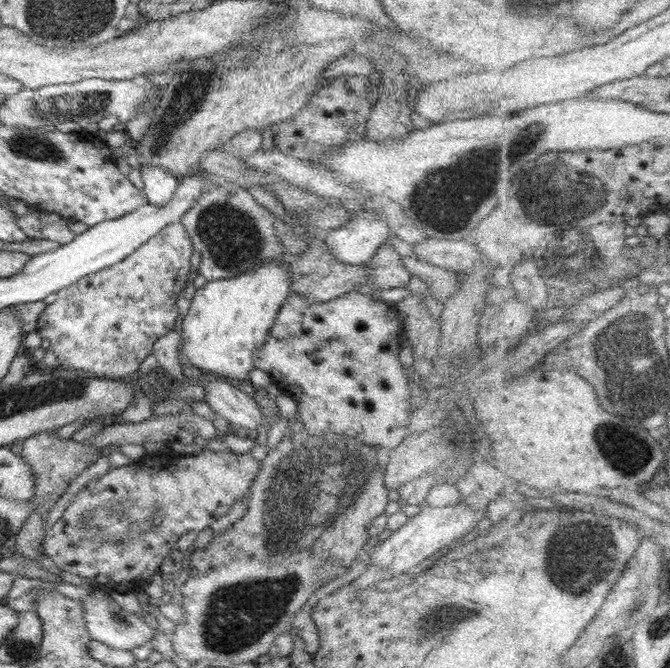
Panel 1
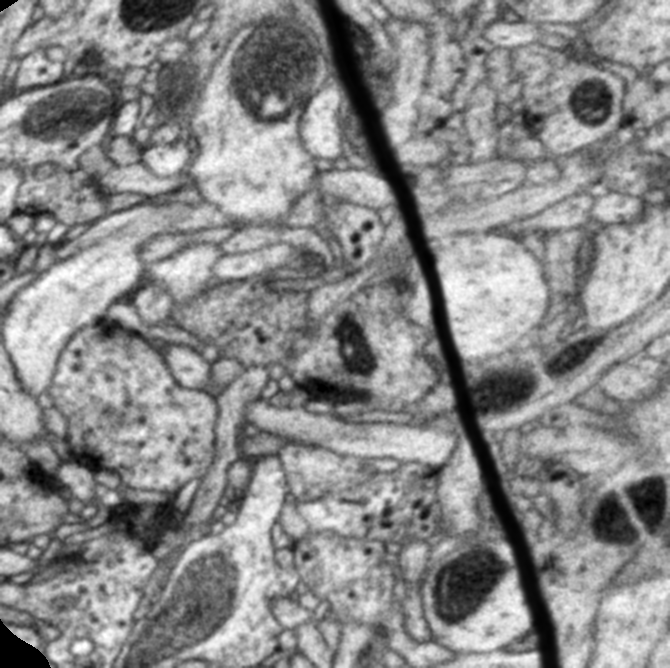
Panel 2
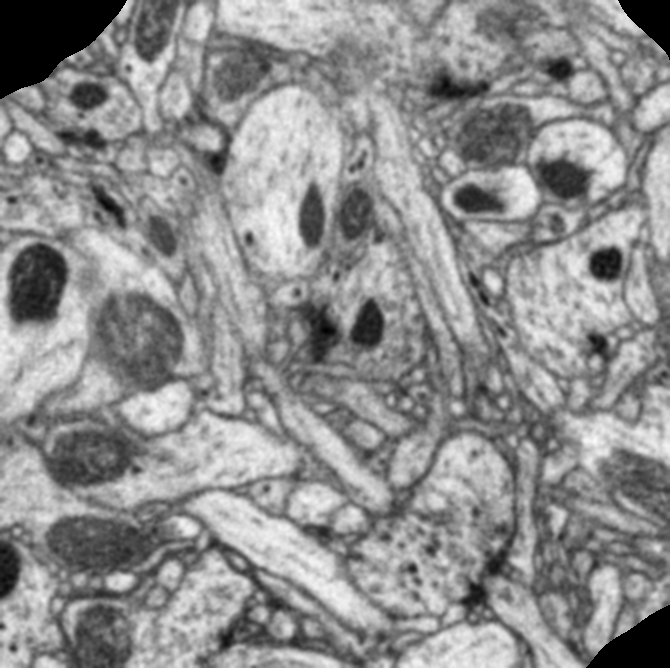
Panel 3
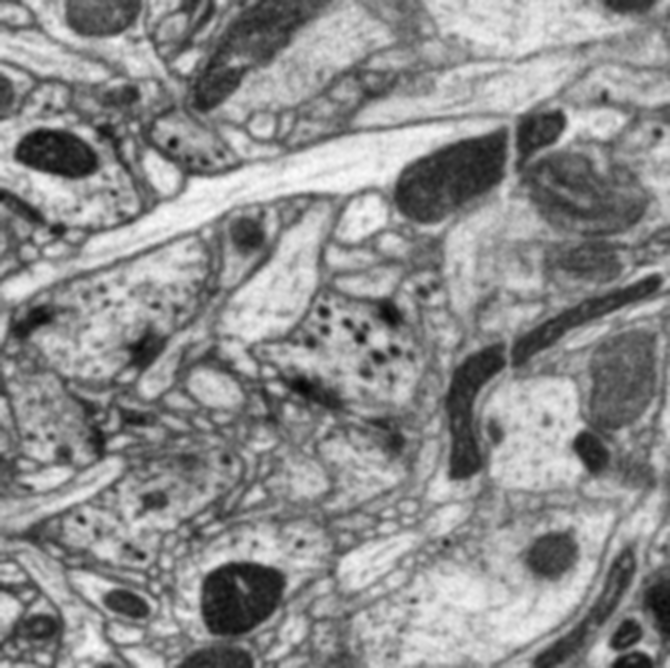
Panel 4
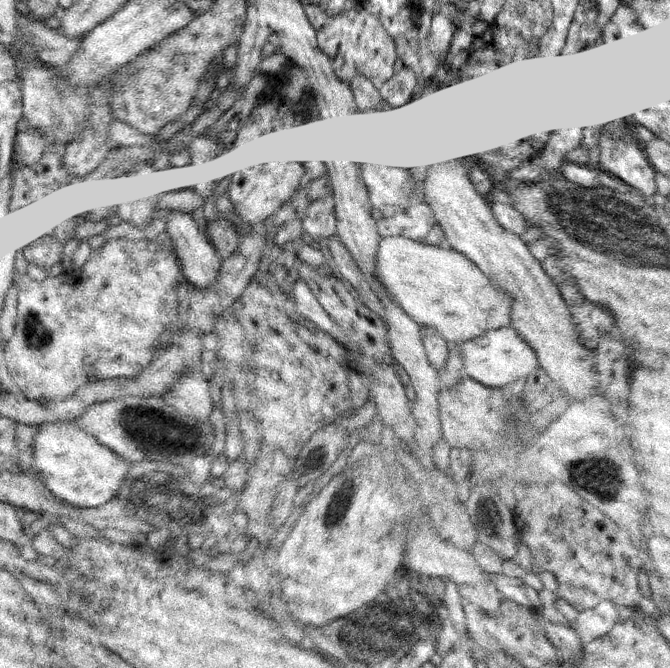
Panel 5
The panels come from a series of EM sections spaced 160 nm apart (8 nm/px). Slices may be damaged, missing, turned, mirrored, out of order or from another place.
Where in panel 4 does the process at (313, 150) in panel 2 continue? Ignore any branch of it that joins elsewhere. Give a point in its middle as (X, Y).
(365, 215)

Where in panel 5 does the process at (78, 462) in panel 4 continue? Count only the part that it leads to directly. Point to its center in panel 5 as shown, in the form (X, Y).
(154, 84)

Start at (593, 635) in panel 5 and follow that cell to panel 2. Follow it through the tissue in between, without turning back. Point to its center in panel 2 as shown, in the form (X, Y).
(515, 35)

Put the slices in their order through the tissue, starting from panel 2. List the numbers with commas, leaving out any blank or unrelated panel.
2, 3, 5, 4, 1

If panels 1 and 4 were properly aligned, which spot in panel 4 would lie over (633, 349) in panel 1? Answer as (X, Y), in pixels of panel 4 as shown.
(636, 359)

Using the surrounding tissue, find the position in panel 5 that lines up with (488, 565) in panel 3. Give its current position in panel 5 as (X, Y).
(290, 43)

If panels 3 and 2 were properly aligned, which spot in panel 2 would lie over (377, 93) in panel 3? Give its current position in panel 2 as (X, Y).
(542, 395)

